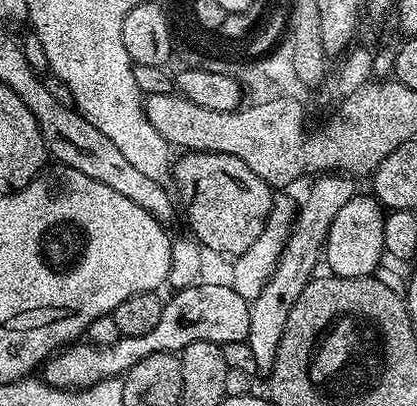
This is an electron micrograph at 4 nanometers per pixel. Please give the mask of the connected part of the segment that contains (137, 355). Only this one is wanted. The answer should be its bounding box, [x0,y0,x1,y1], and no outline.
[42,283,250,389]

